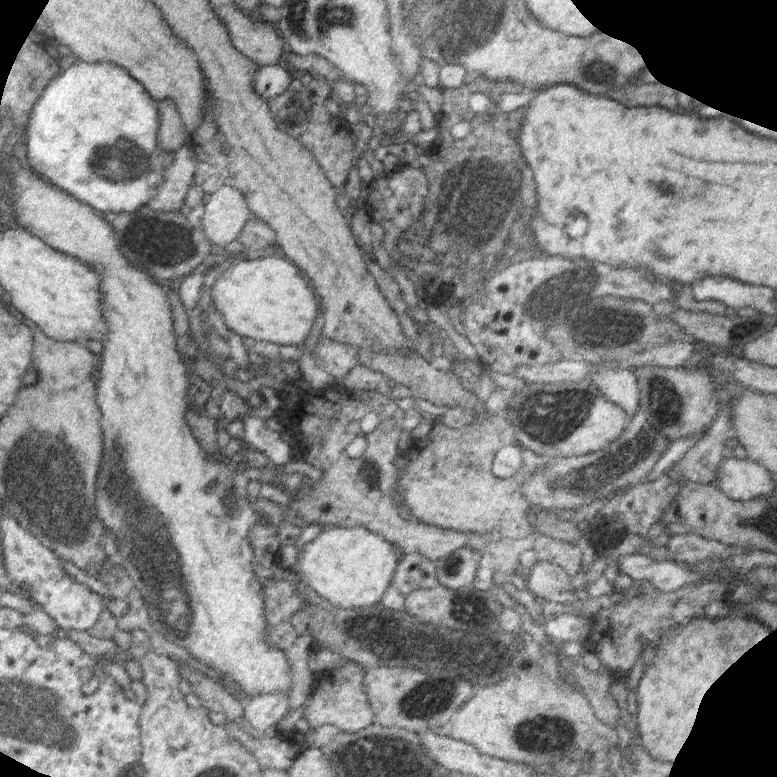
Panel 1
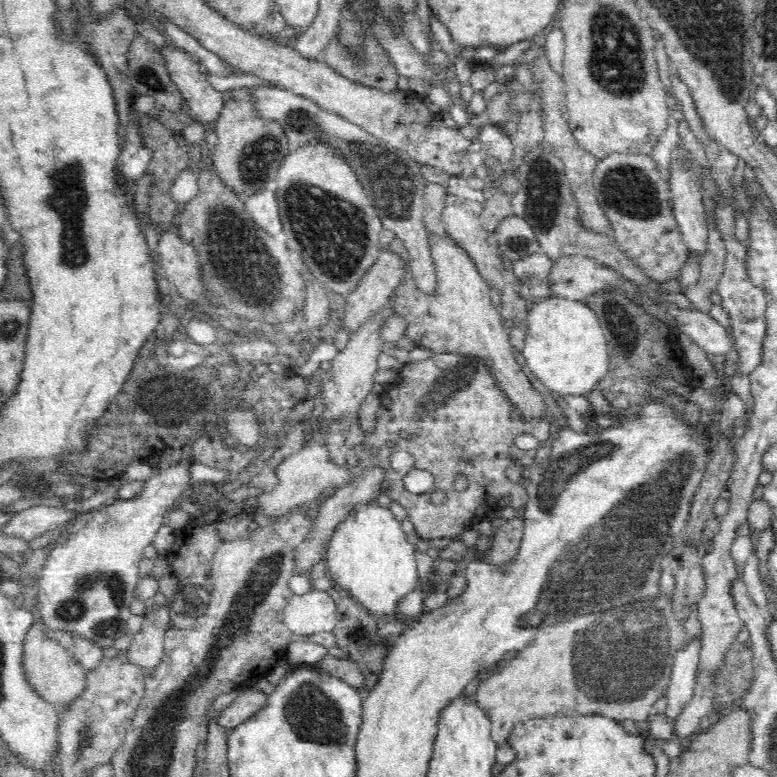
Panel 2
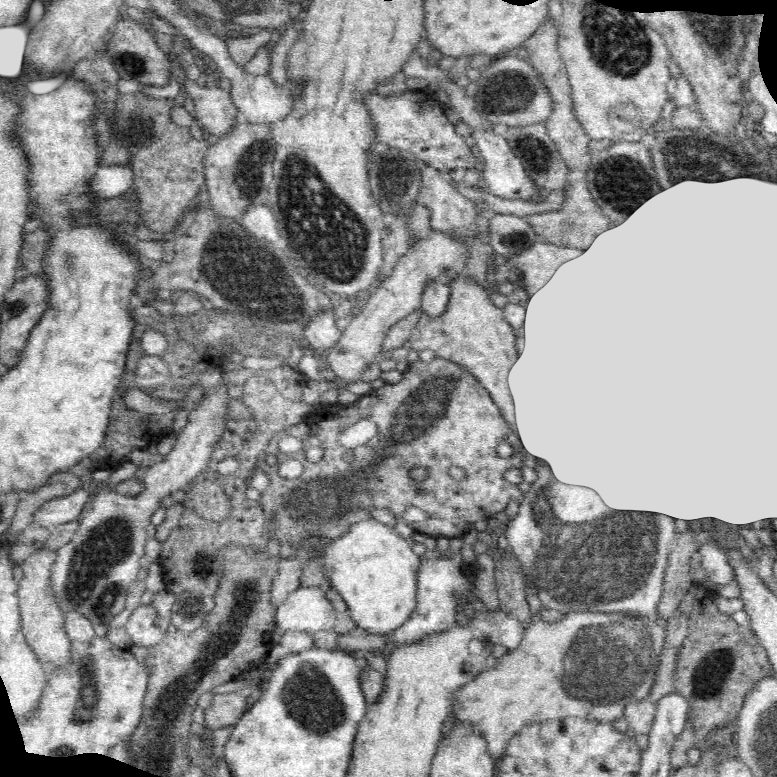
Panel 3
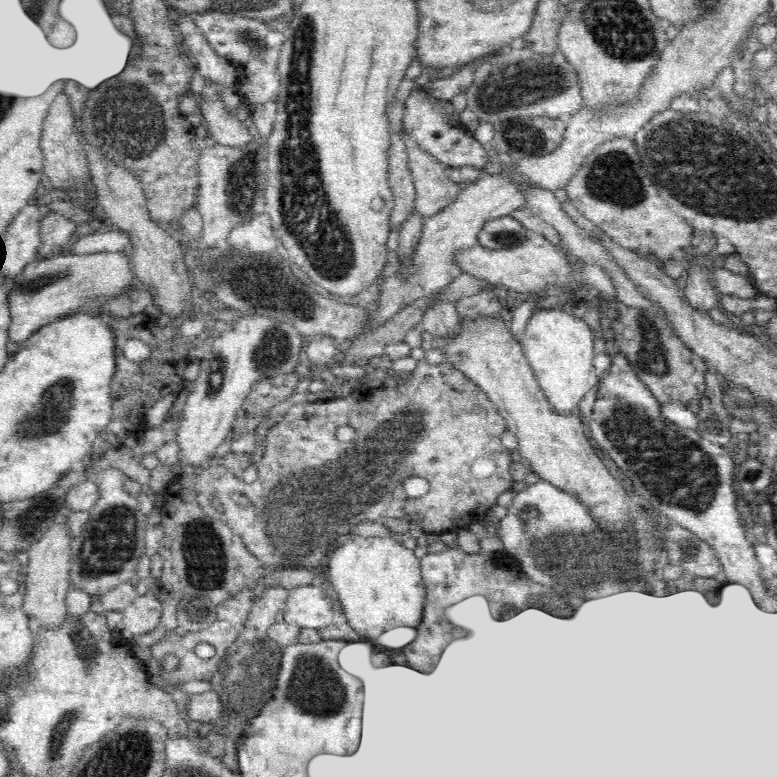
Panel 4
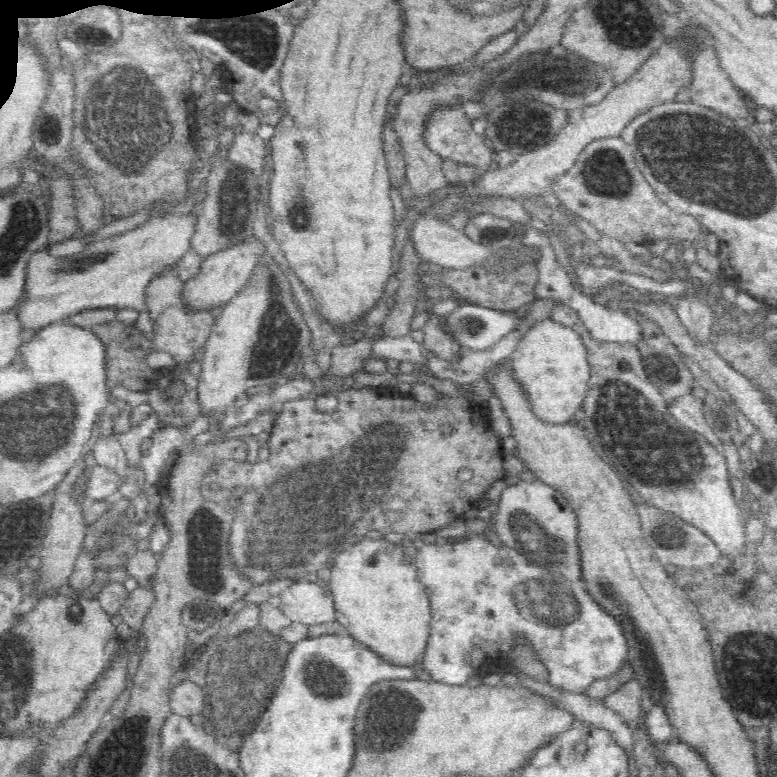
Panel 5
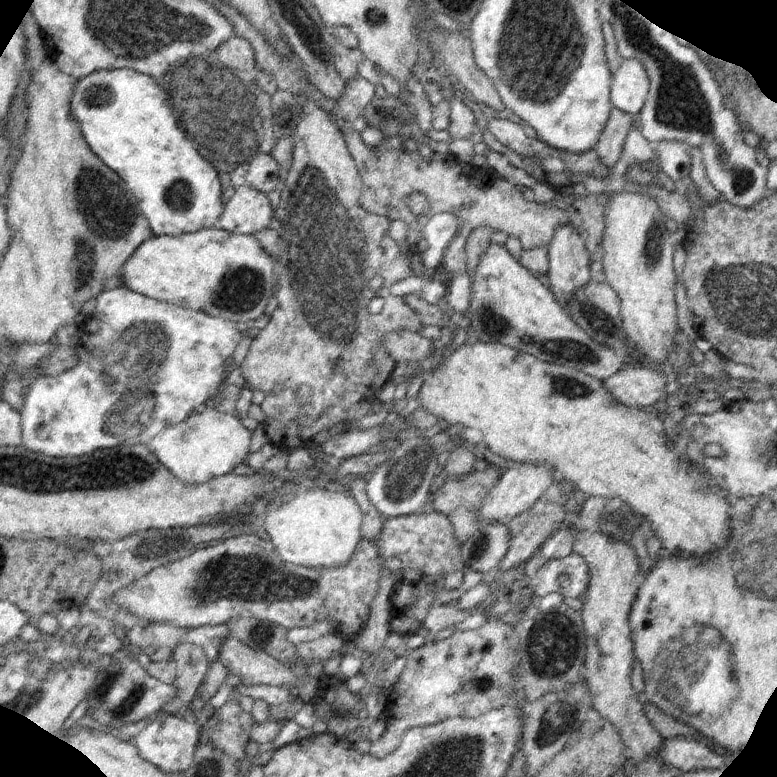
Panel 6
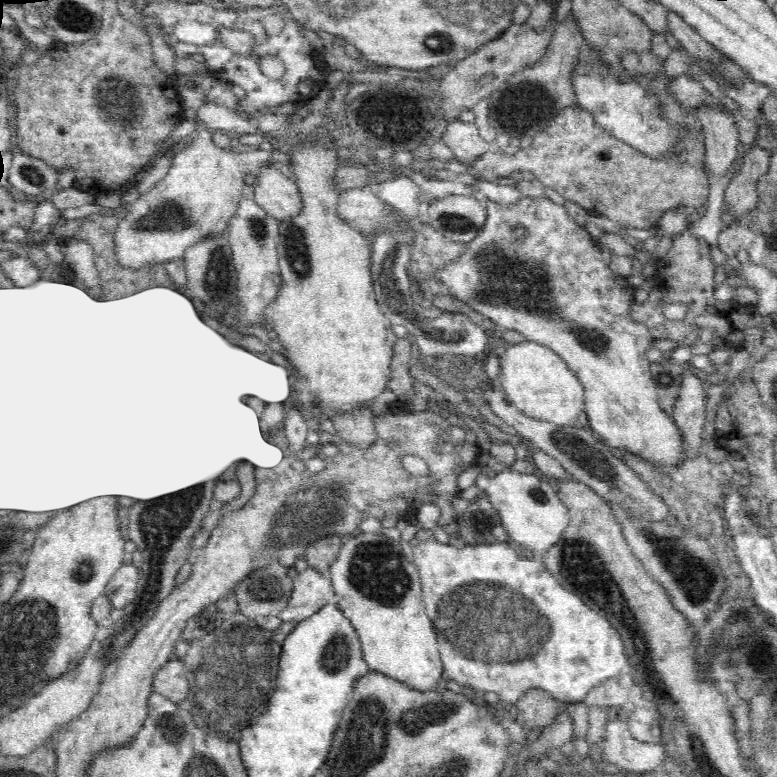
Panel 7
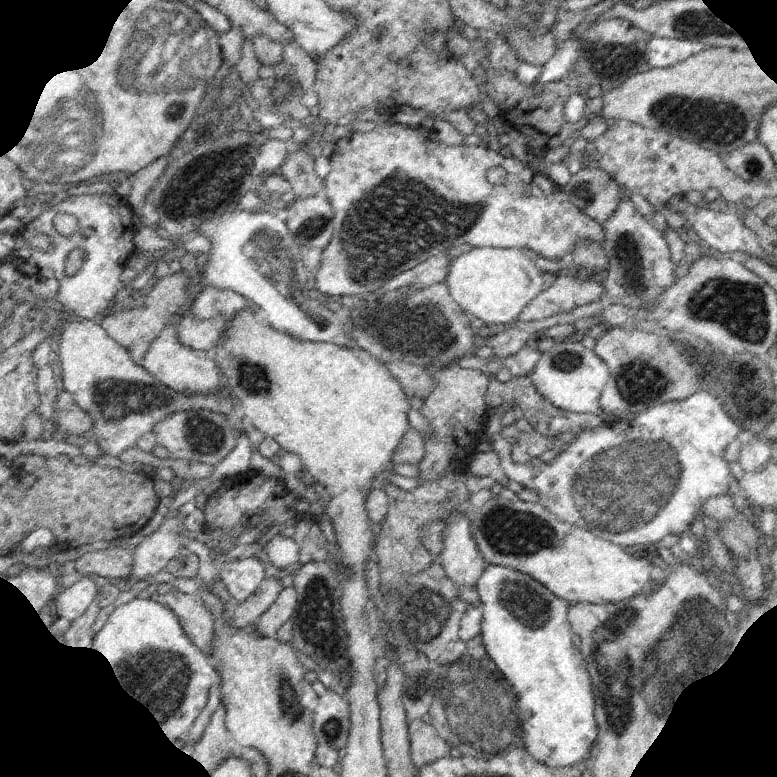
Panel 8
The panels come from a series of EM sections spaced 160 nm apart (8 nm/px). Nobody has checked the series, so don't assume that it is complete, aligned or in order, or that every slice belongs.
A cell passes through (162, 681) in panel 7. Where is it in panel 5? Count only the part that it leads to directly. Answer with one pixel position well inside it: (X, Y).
(188, 700)

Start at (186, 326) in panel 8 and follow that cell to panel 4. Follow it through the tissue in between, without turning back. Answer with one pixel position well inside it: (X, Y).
(224, 128)

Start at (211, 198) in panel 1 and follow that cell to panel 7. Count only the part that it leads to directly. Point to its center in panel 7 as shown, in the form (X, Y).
(311, 590)

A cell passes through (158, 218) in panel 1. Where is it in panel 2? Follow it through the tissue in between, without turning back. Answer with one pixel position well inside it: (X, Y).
(357, 634)

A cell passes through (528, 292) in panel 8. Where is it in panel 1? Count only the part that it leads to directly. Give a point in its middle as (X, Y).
(348, 567)

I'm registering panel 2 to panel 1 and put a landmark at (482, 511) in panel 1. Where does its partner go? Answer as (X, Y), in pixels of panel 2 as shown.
(452, 248)

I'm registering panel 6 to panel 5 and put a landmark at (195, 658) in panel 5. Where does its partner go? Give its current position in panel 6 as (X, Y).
(256, 84)

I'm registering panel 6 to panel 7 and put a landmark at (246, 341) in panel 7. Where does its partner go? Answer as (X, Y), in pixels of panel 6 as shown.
(502, 290)

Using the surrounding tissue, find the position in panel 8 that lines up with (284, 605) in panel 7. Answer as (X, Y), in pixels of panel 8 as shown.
(465, 616)

